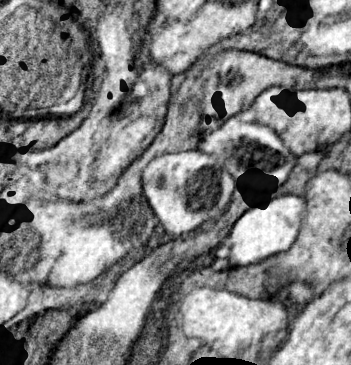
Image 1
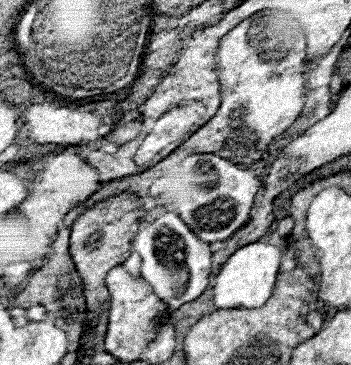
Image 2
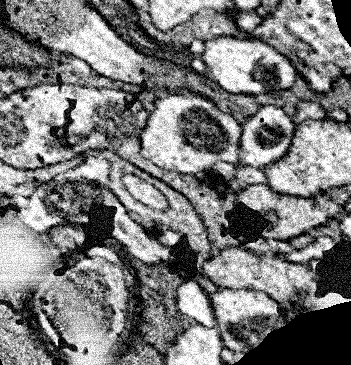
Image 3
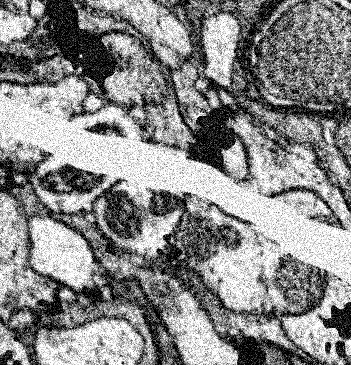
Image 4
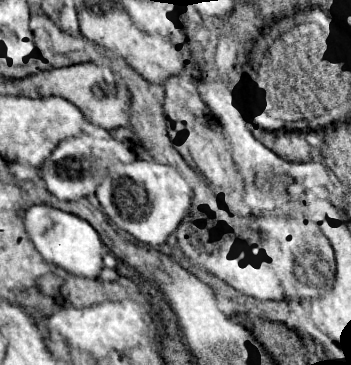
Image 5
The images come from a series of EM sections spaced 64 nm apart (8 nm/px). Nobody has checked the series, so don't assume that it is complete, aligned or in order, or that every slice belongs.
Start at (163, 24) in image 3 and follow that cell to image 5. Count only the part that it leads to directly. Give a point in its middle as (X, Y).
(113, 326)

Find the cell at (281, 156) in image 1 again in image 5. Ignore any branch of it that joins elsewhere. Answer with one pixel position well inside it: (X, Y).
(75, 170)

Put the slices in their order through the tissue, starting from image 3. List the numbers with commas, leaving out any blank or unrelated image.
3, 5, 1, 4, 2

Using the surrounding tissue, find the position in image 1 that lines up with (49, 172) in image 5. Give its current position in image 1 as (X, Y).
(283, 163)

